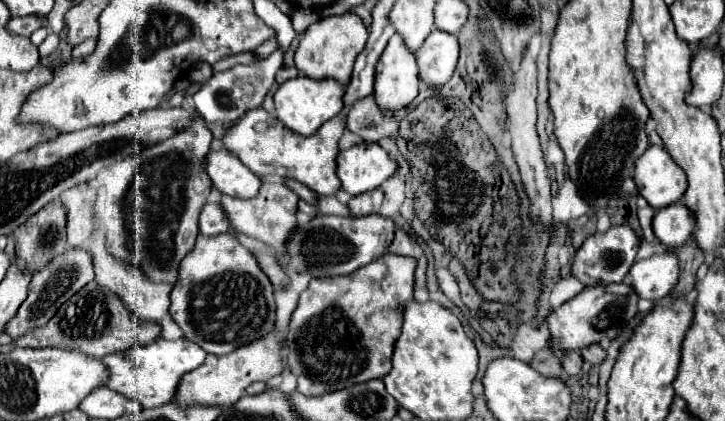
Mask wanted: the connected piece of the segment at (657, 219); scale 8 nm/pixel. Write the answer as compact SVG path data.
M677 201L669 207L659 209L653 215L653 231L665 247L675 249L681 247L693 235L695 217L681 201Z

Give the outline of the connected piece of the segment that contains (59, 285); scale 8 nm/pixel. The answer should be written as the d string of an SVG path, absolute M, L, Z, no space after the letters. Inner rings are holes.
M67 249L63 255L59 255L59 259L53 259L43 271L33 275L25 303L19 307L17 315L7 325L7 333L11 335L11 339L21 337L35 327L45 327L47 321L57 313L57 309L71 295L75 295L85 283L89 283L93 279L95 279L95 273L91 267L91 255L85 249Z

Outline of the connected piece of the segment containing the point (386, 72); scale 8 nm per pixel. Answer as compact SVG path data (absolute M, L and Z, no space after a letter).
M395 33L379 63L375 75L375 99L383 111L399 111L419 95L419 67L399 33Z

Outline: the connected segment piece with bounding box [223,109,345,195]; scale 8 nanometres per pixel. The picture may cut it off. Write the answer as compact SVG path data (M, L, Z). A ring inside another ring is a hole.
M265 109L249 111L245 117L241 117L224 135L225 148L233 152L255 175L281 175L291 177L313 189L317 195L335 195L341 189L341 181L337 177L337 141L341 139L345 129L345 123L335 117L315 135L303 137L287 129L275 115L267 113Z

